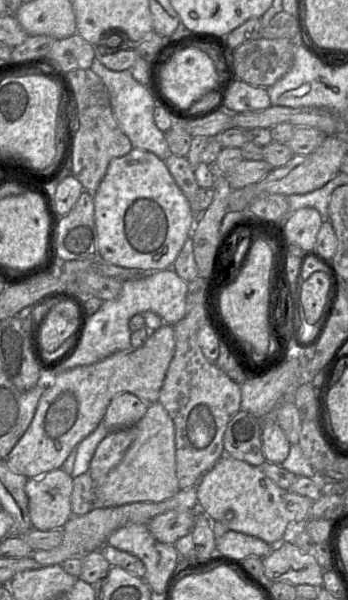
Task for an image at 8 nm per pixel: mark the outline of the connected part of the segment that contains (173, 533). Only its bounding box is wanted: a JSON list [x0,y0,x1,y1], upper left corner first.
[148,510,196,545]

